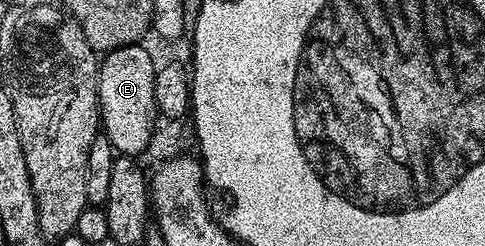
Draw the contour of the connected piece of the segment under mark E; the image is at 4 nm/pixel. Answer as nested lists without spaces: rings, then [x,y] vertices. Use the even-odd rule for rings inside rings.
[[[135,44],[111,50],[98,67],[96,101],[100,126],[115,151],[122,156],[142,156],[146,149],[151,149],[154,122],[159,117],[154,95],[156,61],[144,47]]]

